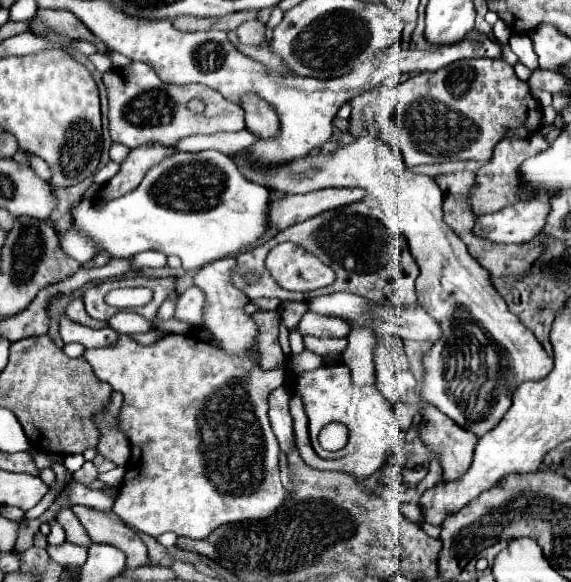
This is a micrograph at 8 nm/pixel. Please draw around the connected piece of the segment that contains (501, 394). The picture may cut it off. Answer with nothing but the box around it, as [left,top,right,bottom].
[240,131,552,437]

